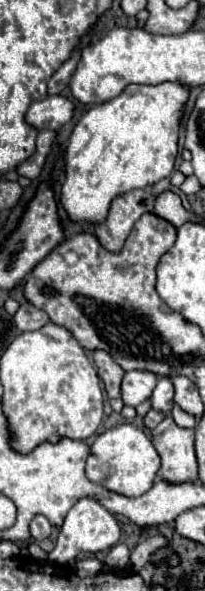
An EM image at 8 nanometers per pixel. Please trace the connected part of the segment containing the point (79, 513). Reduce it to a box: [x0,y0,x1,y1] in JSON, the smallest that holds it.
[48,497,120,567]

